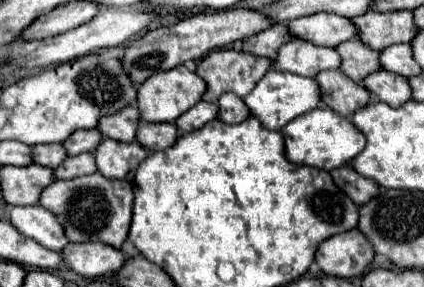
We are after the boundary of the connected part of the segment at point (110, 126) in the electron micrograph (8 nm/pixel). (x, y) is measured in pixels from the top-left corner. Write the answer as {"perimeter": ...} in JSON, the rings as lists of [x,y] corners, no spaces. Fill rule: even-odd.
{"perimeter":[[[127,105],[113,115],[101,117],[97,123],[97,129],[103,137],[131,143],[131,141],[135,141],[137,125],[139,125],[139,111],[131,105]]]}

